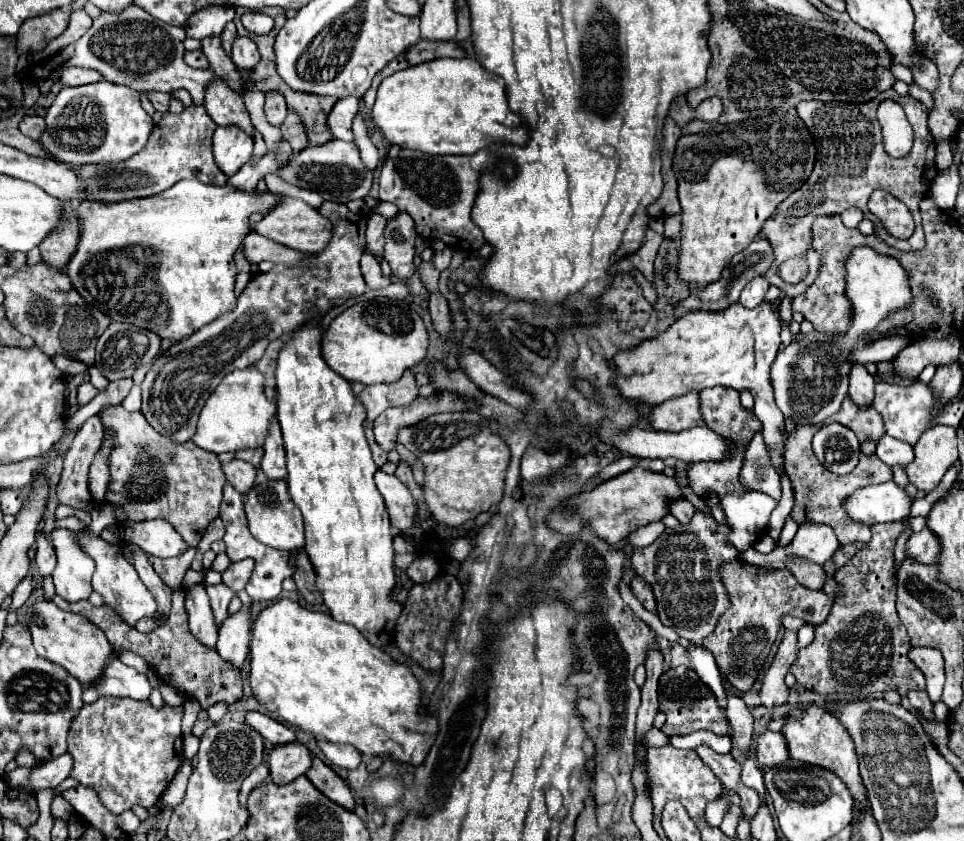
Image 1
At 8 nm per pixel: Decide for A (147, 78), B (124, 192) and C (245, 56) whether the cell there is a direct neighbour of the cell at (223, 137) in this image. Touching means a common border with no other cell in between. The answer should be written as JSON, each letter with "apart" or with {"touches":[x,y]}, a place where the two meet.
{"A":"apart","B":{"touches":[213,155]},"C":"apart"}

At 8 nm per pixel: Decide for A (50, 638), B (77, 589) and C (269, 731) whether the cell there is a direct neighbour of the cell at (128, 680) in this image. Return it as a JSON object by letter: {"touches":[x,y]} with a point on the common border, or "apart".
{"A":{"touches":[102,670]},"B":"apart","C":"apart"}

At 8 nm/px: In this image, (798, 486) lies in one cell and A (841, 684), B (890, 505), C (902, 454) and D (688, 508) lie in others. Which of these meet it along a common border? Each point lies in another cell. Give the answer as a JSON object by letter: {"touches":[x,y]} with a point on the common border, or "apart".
{"A":{"touches":[870,537]},"B":{"touches":[849,495]},"C":{"touches":[882,461]},"D":"apart"}

